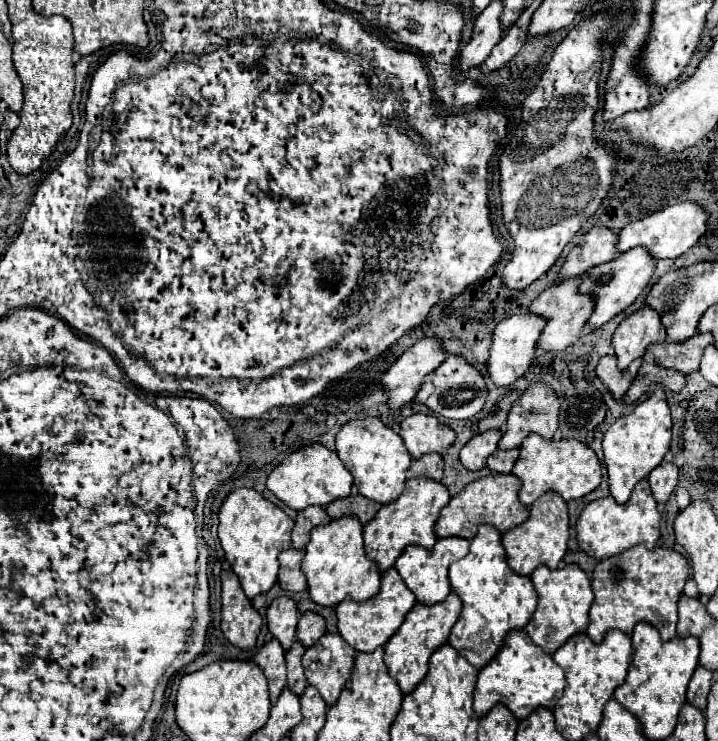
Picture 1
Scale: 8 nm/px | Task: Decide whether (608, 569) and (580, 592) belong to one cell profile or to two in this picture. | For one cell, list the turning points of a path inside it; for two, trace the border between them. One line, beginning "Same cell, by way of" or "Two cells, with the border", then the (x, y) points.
Two cells, with the border (586, 632), (590, 622), (589, 610), (591, 609), (591, 604), (594, 600), (594, 592), (591, 586), (590, 575)

